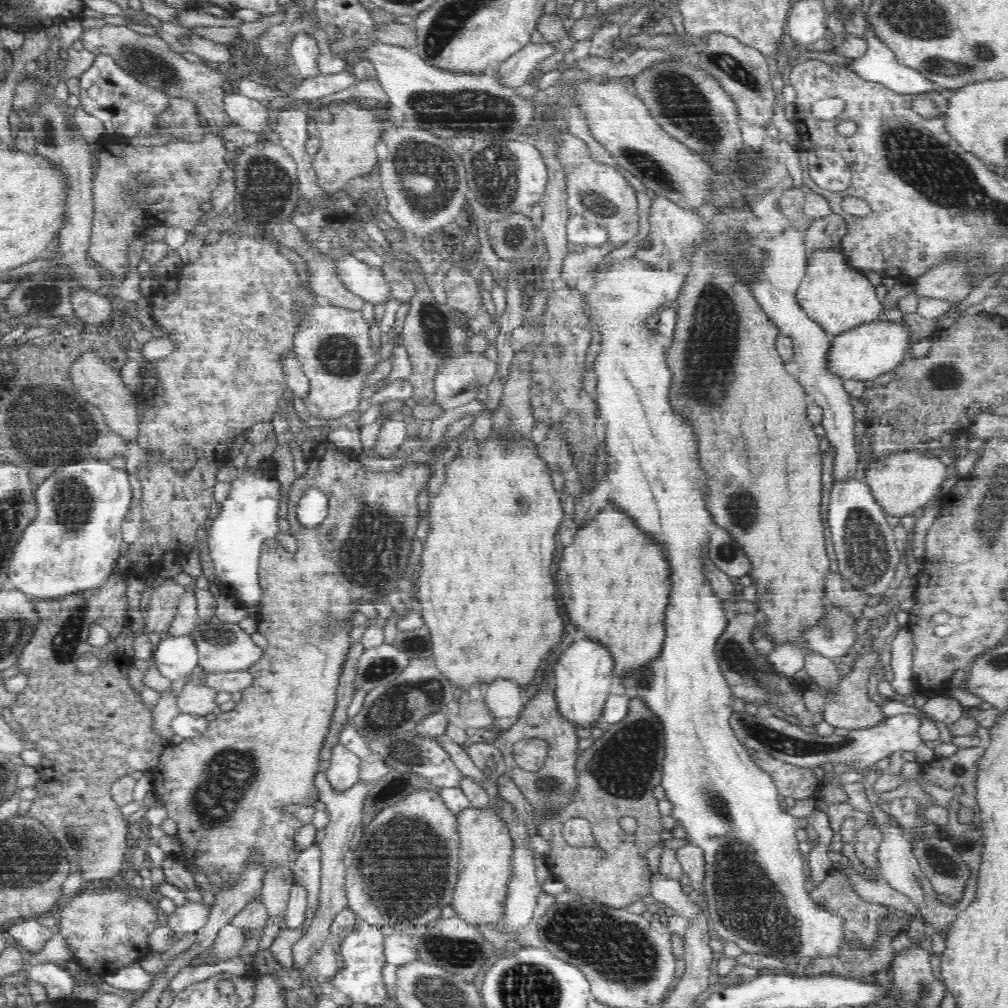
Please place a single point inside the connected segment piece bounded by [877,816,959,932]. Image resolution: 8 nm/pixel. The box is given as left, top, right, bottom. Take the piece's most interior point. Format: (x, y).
(900, 869)

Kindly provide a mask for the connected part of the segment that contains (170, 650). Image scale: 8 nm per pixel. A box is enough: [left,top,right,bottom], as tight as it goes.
[151,634,199,680]

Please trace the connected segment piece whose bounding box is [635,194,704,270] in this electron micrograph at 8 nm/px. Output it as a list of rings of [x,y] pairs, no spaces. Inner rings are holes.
[[[658,196],[651,200],[652,206],[649,213],[649,238],[651,239],[651,248],[639,249],[635,252],[635,257],[642,259],[652,268],[658,270],[670,269],[671,264],[675,263],[688,248],[692,247],[700,236],[701,230],[704,230],[703,219],[686,208],[678,206],[671,200]]]

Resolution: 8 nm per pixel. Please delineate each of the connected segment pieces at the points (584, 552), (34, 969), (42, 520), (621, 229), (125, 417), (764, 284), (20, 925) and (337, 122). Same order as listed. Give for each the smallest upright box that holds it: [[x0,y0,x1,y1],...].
[[558,502,669,680],[20,964,74,999],[8,459,132,598],[547,132,640,248],[70,349,136,442],[753,276,860,484],[5,917,54,956],[315,101,385,192]]

